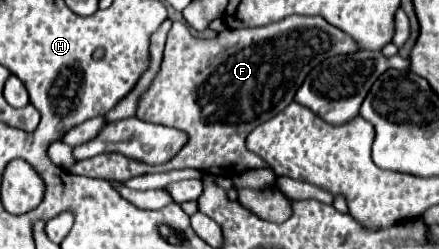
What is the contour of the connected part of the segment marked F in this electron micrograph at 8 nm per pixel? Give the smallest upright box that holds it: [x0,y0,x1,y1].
[69,16,359,182]

